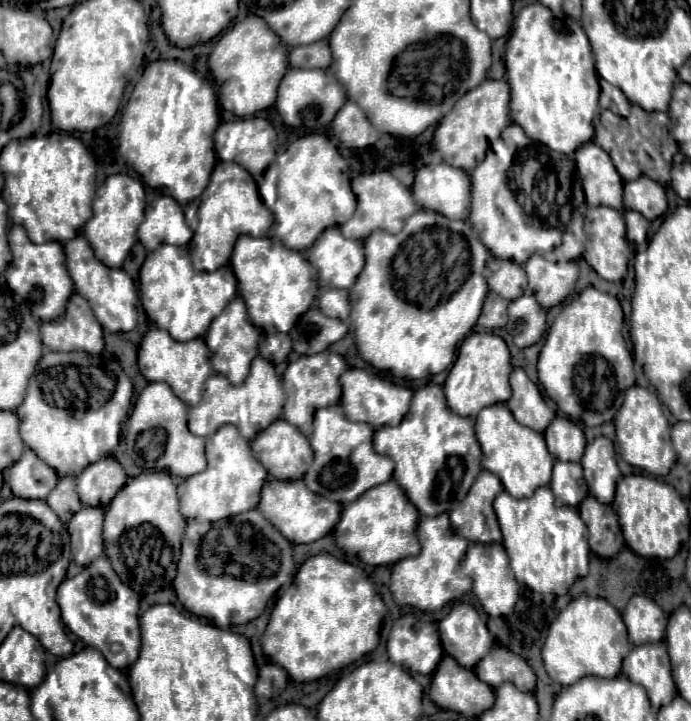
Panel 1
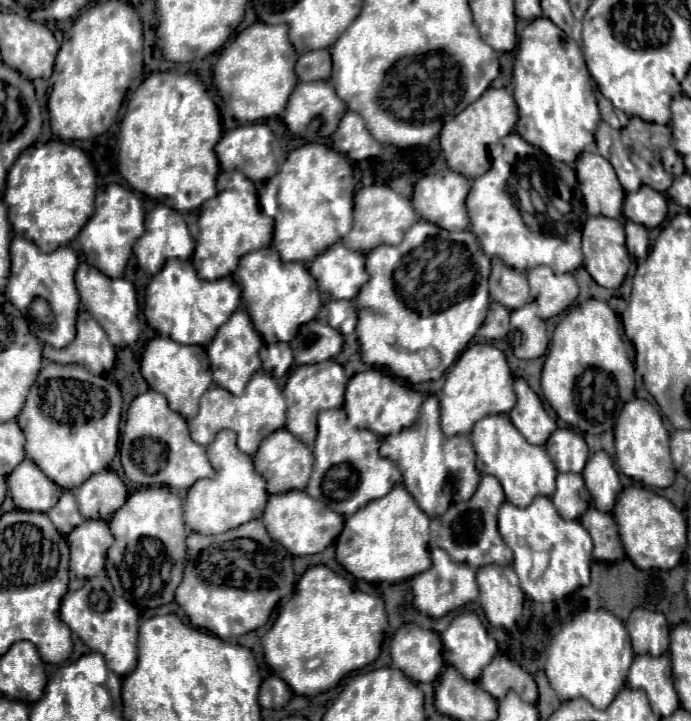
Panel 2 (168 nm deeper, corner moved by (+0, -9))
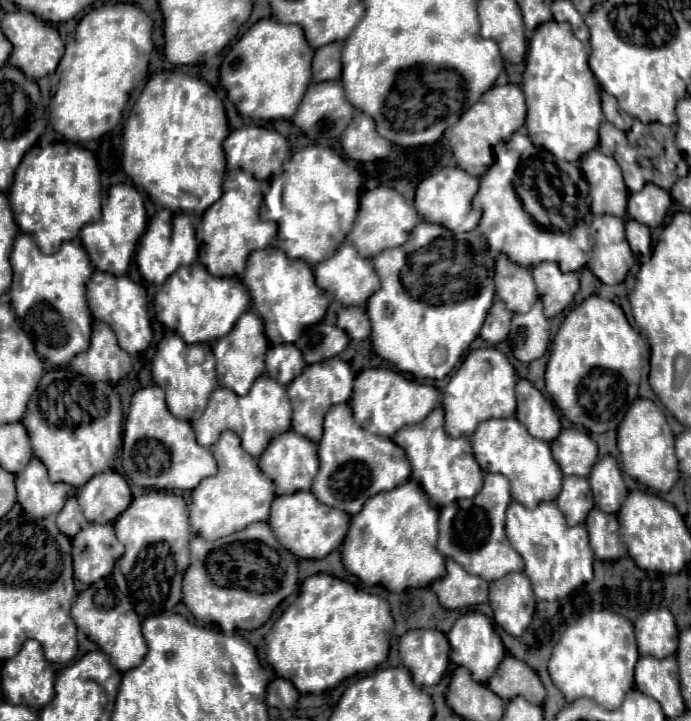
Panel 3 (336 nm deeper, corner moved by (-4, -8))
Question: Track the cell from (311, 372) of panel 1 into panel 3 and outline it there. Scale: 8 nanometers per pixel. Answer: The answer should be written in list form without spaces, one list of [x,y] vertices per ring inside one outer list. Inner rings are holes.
[[[340,357],[324,359],[322,363],[314,363],[314,365],[306,365],[302,375],[298,375],[298,379],[294,379],[288,385],[288,397],[290,397],[292,409],[294,409],[292,429],[296,433],[308,437],[310,441],[318,443],[320,437],[322,437],[322,419],[324,419],[324,413],[332,405],[346,403],[350,399],[352,383],[354,383],[354,371]]]

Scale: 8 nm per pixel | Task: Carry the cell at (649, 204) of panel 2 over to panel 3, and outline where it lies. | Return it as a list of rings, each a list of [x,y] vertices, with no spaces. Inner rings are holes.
[[[646,183],[642,191],[630,193],[628,215],[642,225],[658,227],[658,225],[662,225],[670,203],[672,203],[672,199],[670,199],[668,191],[652,185],[652,183]]]

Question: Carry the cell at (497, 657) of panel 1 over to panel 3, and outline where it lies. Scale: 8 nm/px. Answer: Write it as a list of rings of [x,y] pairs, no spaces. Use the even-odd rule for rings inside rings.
[[[506,655],[502,659],[498,671],[488,679],[486,685],[504,701],[522,695],[532,703],[542,705],[546,699],[546,689],[536,671],[512,655]]]

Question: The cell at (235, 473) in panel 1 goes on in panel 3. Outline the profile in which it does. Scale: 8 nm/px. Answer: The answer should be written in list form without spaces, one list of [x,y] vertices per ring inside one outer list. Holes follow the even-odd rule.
[[[224,431],[212,445],[212,453],[218,461],[218,473],[202,479],[192,491],[190,503],[190,527],[194,535],[204,539],[220,539],[234,531],[246,529],[250,523],[266,521],[270,515],[270,503],[274,499],[274,487],[258,467],[258,459],[248,455],[234,431]]]

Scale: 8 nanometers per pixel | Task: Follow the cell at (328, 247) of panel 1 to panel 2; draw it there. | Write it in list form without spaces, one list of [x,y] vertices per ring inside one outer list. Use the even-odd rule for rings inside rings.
[[[336,242],[326,252],[322,252],[310,266],[310,274],[316,278],[320,292],[330,298],[354,300],[358,290],[370,278],[364,268],[364,254],[346,248]]]

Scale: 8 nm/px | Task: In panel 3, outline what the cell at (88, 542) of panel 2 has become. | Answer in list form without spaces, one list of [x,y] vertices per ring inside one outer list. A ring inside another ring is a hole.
[[[90,523],[72,539],[74,579],[92,585],[94,581],[110,575],[114,561],[122,551],[124,547],[118,543],[114,527],[110,523]]]

